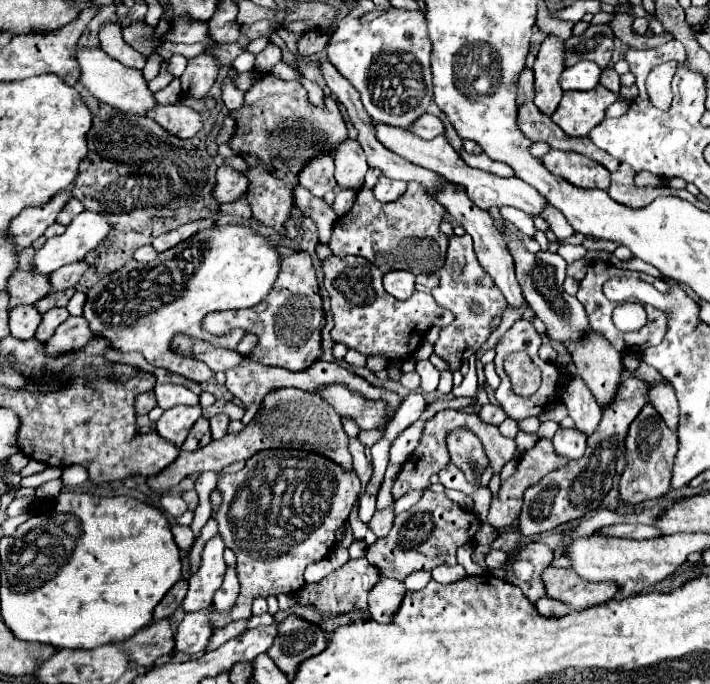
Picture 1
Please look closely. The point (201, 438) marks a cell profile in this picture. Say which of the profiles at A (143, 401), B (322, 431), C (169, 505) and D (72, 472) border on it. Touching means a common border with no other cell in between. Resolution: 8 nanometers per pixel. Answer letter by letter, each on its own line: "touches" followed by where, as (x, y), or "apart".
A: apart
B: touches (197, 449)
C: apart
D: apart

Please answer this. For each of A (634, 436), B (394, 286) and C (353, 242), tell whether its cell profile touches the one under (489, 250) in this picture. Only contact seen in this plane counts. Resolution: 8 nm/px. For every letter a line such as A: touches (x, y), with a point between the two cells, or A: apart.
A: apart
B: apart
C: touches (437, 200)

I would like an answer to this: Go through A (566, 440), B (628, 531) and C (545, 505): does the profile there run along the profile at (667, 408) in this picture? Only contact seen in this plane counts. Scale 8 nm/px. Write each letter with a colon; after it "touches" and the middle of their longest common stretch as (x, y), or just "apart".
A: apart
B: apart
C: touches (646, 393)

